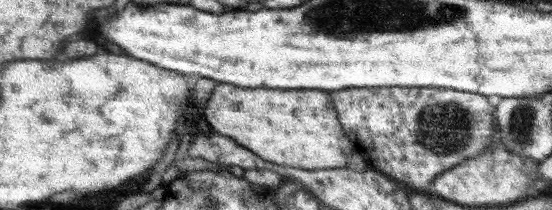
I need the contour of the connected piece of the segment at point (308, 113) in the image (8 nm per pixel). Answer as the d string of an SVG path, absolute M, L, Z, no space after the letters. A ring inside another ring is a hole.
M217 83L202 111L212 131L237 139L257 151L261 159L306 170L343 169L355 145L347 137L327 91L273 91L241 89Z

